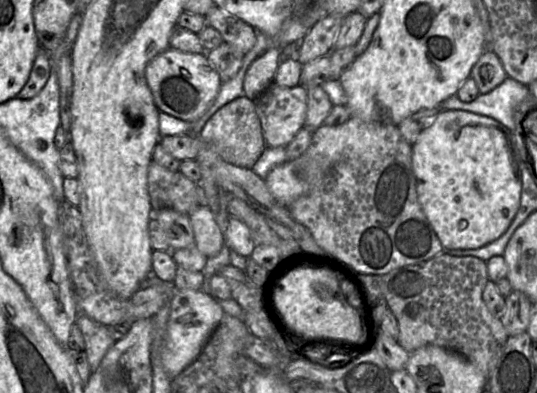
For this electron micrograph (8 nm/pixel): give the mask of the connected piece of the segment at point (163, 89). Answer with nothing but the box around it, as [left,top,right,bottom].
[145,47,222,123]

